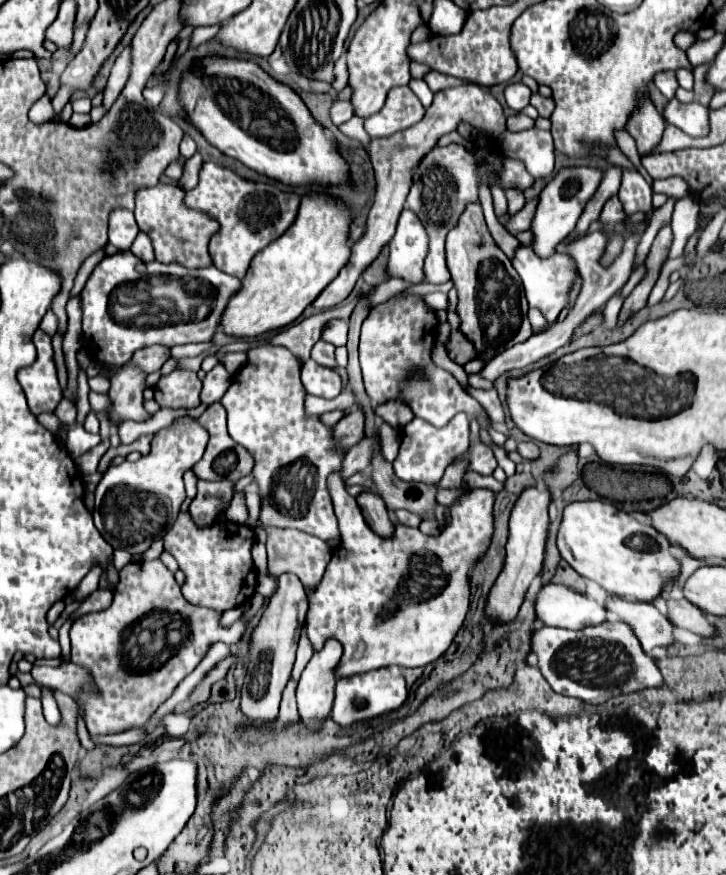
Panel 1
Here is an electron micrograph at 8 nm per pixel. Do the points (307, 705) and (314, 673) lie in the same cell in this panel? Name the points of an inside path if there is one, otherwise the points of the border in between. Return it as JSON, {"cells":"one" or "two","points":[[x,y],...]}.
{"cells":"one","points":[[310,689]]}

